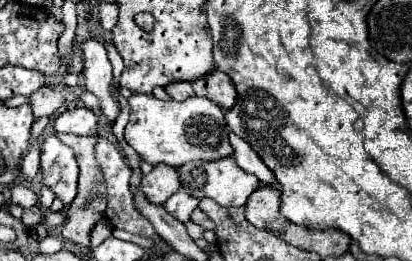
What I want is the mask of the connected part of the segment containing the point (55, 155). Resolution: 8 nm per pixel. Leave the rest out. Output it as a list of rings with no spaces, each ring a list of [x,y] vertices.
[[[53,134],[47,136],[41,146],[41,170],[43,182],[51,186],[65,206],[69,206],[77,194],[79,166],[71,150],[65,148],[65,144],[61,144]]]

